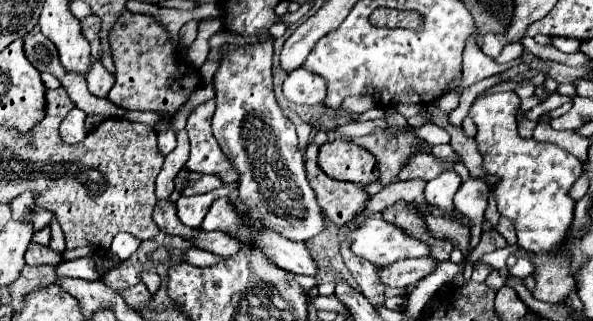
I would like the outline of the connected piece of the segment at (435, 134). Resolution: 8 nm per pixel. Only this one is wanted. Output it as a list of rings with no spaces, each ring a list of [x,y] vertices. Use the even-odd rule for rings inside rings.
[[[431,122],[423,124],[419,130],[411,128],[411,132],[415,132],[417,136],[421,136],[423,140],[427,140],[431,146],[449,142],[449,134],[447,134],[447,130],[443,130],[443,128],[439,128],[439,126],[435,126],[435,124],[431,124]]]

